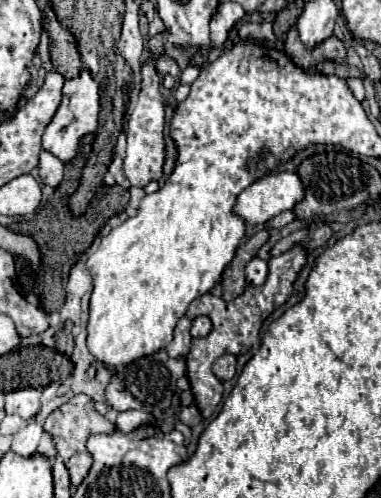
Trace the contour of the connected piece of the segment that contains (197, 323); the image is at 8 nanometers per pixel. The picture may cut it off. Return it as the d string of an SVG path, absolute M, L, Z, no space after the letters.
M196 316L192 320L192 336L200 338L200 336L208 336L212 330L212 322L208 316Z

